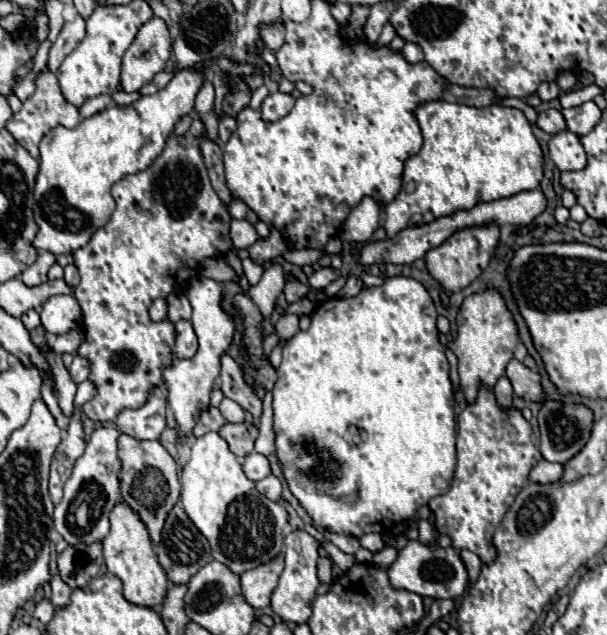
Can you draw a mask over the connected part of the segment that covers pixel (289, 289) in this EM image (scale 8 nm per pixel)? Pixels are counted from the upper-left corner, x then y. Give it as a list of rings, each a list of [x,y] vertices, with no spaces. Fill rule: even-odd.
[[[288,281],[286,287],[284,287],[284,295],[286,295],[286,301],[288,303],[294,303],[298,301],[300,297],[304,297],[308,293],[308,287],[304,283],[298,283],[298,281]]]

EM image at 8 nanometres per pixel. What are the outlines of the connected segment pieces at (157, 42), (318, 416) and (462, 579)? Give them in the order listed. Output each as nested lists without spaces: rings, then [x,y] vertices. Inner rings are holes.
[[[152,17],[140,27],[134,43],[122,57],[122,89],[132,93],[148,85],[166,67],[170,53],[172,37],[166,21]]]
[[[402,275],[388,277],[380,287],[366,287],[356,297],[350,297],[350,299],[332,297],[320,303],[312,315],[310,327],[306,331],[298,331],[282,349],[282,365],[278,369],[278,379],[272,389],[272,395],[274,395],[272,427],[276,435],[276,457],[280,459],[280,465],[292,495],[300,501],[300,505],[312,517],[316,527],[324,527],[332,533],[352,535],[358,539],[364,533],[386,535],[402,521],[412,519],[416,511],[428,503],[428,499],[442,493],[442,489],[434,485],[434,477],[440,475],[446,481],[452,479],[454,465],[456,465],[456,419],[454,390],[448,377],[448,359],[446,359],[444,347],[438,341],[436,307],[432,303],[432,297],[424,289],[424,285],[412,277],[402,277]]]
[[[408,541],[408,545],[400,551],[398,559],[388,567],[388,579],[394,589],[406,589],[430,599],[456,599],[464,593],[468,585],[466,567],[454,547],[430,549],[420,541]]]

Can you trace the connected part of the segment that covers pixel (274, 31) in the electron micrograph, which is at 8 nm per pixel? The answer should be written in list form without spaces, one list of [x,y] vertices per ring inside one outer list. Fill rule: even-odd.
[[[280,19],[280,23],[276,23],[276,27],[264,27],[264,31],[260,31],[260,35],[264,35],[264,47],[268,47],[270,51],[278,51],[284,45],[284,21]]]

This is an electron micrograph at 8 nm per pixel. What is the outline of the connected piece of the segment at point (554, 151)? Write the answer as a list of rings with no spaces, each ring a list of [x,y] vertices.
[[[560,131],[548,141],[550,159],[556,163],[560,171],[578,171],[586,167],[586,153],[584,147],[572,131]]]

